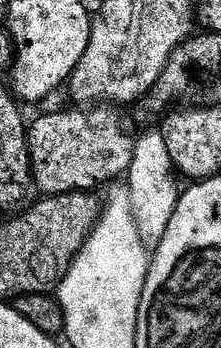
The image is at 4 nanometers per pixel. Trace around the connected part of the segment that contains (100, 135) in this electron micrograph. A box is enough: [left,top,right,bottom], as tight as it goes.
[28,107,136,194]

